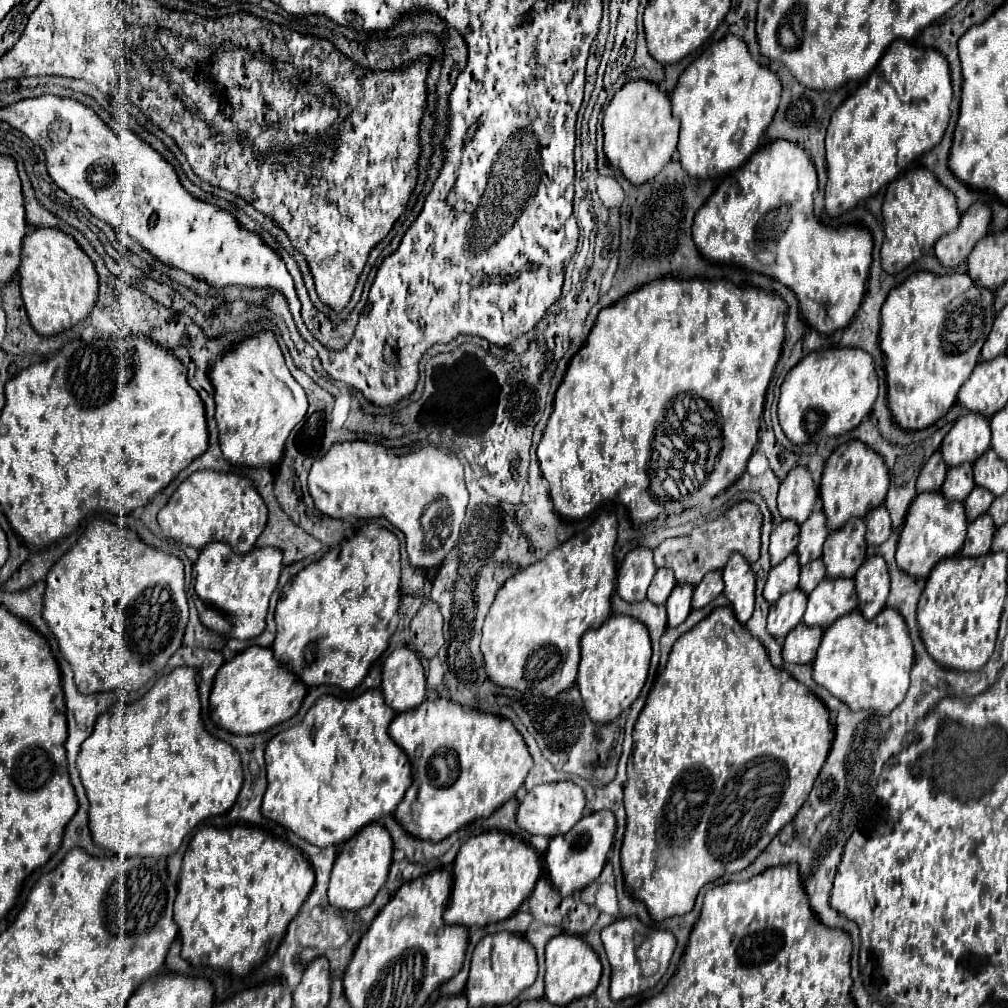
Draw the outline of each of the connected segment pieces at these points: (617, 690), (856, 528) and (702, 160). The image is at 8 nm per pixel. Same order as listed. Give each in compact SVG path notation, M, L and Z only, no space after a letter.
M612 615L598 629L582 635L582 661L576 685L582 693L586 713L594 723L614 721L640 695L650 667L650 633L634 617Z
M864 519L848 521L844 527L832 531L824 545L822 561L828 577L854 577L866 557Z
M726 35L710 45L680 75L672 93L672 113L680 119L678 153L686 173L698 179L710 179L716 173L732 171L744 165L758 149L780 101L780 79L768 67L752 59L748 45Z

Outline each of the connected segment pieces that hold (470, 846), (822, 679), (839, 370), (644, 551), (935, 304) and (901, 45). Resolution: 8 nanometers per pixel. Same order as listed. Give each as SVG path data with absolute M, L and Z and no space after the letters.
M486 831L470 837L460 847L454 861L454 885L444 911L444 921L464 927L484 927L488 923L504 921L530 897L538 875L538 855L528 843L514 839L504 831Z
M884 607L874 621L866 621L856 609L824 631L814 659L814 681L852 711L876 709L886 715L906 697L912 665L912 639L898 609Z
M858 347L812 351L786 375L780 387L780 403L778 403L780 427L786 433L786 437L798 445L818 441L822 437L836 437L858 427L870 415L874 397L878 397L878 375L870 353Z
M648 547L632 549L618 569L618 595L630 603L644 601L646 589L654 573L656 565L652 561L652 549Z
M918 271L888 293L880 319L880 347L886 355L888 407L894 423L898 423L906 431L918 431L934 425L948 413L948 409L956 403L958 389L976 367L980 349L992 329L992 303L992 291L974 285L968 273L934 275L930 271Z
M894 41L888 47L882 61L834 113L826 135L826 161L828 161L828 185L824 205L830 217L838 217L860 201L876 195L884 185L896 179L902 169L940 143L944 129L950 121L952 81L946 57L930 47L916 47L908 41Z

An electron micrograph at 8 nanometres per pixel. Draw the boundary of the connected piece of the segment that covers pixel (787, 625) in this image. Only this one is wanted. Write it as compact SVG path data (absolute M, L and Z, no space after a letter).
M794 589L782 595L774 605L770 605L768 633L776 639L784 639L802 621L806 601L808 595L802 593L802 589Z

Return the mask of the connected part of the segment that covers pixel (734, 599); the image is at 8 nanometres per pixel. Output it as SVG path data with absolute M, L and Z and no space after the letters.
M734 553L724 567L724 595L730 599L736 619L746 623L754 613L754 573L750 563L740 555Z

